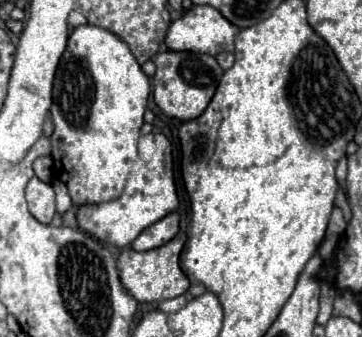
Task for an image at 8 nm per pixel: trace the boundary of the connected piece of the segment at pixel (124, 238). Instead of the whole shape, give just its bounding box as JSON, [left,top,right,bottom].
[77,133,179,247]

